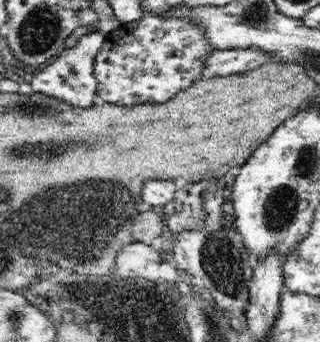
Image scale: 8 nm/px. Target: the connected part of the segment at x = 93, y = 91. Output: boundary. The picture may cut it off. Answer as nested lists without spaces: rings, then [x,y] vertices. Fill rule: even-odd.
[[[98,29],[80,36],[73,48],[65,49],[58,58],[39,73],[25,76],[33,92],[56,97],[69,103],[72,107],[84,109],[99,102],[97,79],[94,72],[95,57],[102,47],[105,34]]]

